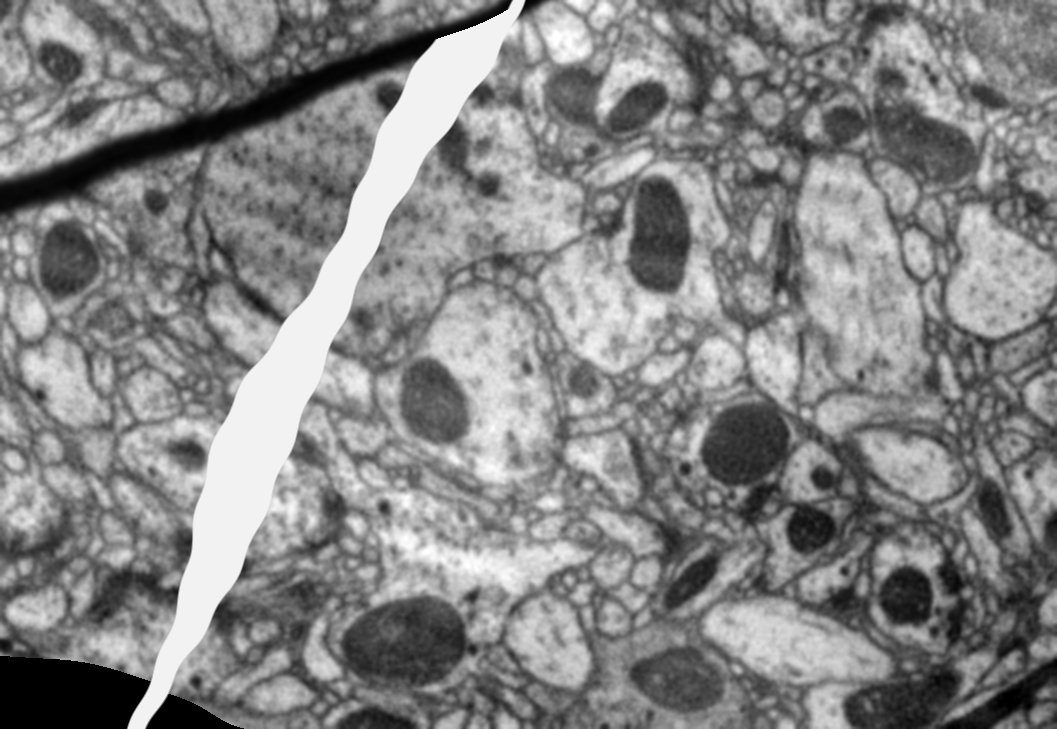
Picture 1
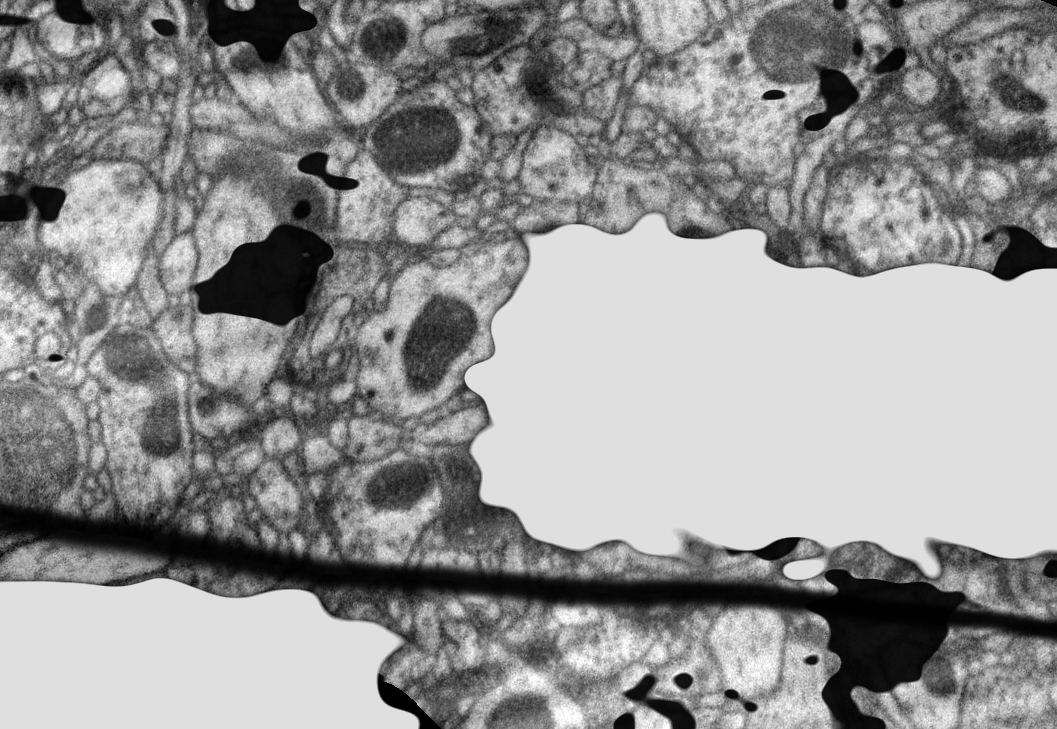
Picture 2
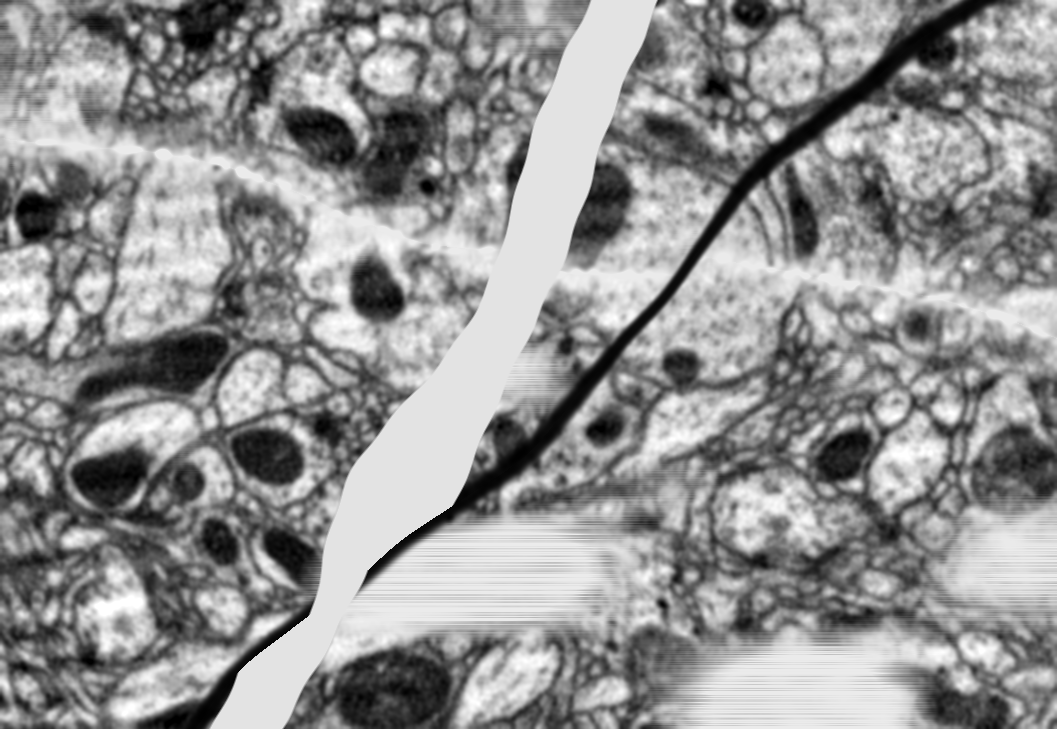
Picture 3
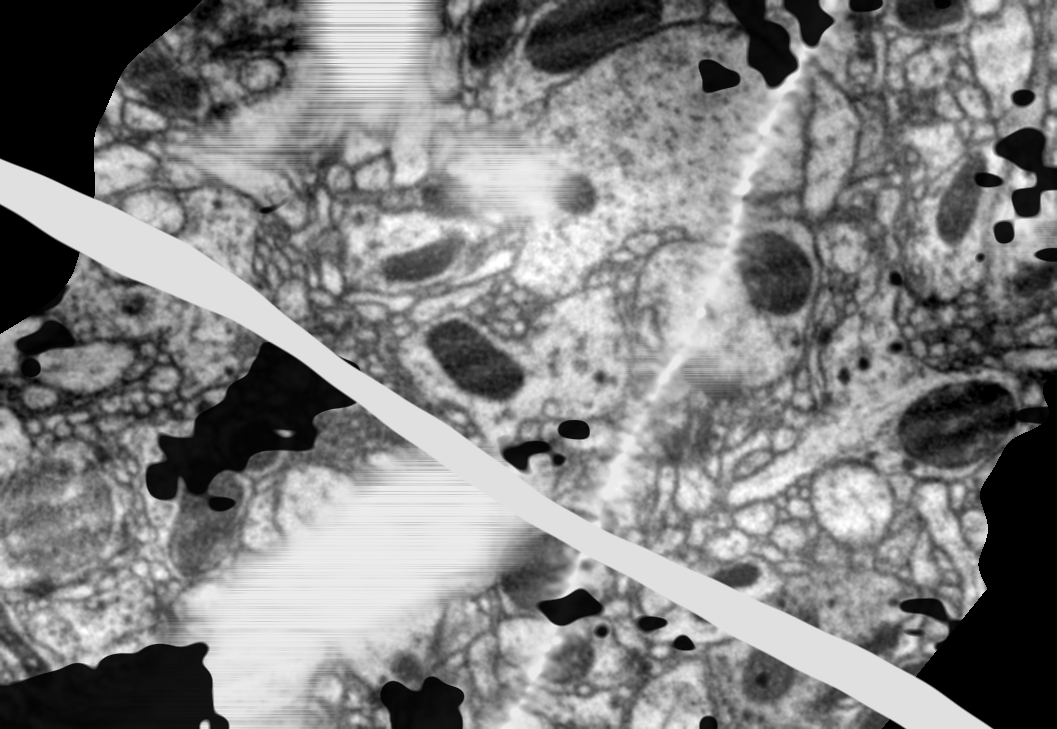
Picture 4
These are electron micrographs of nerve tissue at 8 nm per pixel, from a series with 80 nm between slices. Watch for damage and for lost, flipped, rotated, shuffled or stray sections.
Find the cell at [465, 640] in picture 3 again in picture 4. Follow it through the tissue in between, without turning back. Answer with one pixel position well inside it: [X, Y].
[791, 537]

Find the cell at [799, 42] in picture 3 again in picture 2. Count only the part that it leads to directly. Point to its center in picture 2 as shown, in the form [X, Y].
[747, 643]

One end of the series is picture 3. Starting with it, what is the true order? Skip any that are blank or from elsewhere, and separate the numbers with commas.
3, 2, 1, 4

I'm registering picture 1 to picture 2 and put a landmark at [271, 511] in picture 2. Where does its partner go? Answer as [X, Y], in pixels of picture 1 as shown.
[759, 50]

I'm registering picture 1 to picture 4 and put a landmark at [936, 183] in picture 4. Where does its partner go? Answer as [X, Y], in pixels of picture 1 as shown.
[185, 421]

